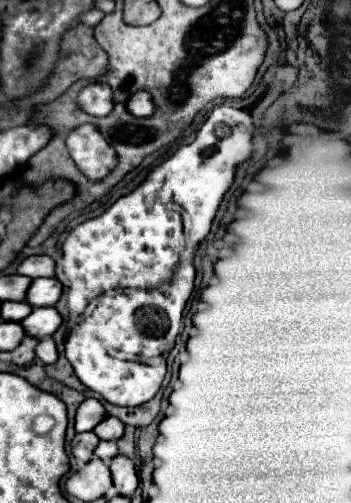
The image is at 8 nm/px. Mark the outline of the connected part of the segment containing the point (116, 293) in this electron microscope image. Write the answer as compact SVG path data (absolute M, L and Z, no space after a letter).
M218 106L212 110L212 114L208 116L208 120L204 122L204 126L200 128L196 140L188 146L182 146L180 150L176 150L176 154L172 154L164 164L156 166L146 180L128 196L122 196L120 200L116 200L102 216L94 218L94 220L86 220L80 226L76 226L70 236L66 238L62 250L64 250L64 274L70 280L70 288L68 288L68 310L70 310L70 320L68 320L68 338L66 338L66 358L70 360L70 364L74 366L76 376L80 378L80 382L84 386L88 386L90 390L98 392L100 396L104 396L108 402L116 404L116 406L140 406L148 400L152 400L156 396L156 392L162 386L162 380L166 376L166 358L174 346L174 340L180 332L180 324L182 324L182 310L194 290L194 280L196 277L196 269L194 266L194 256L197 252L200 242L208 236L210 226L214 222L214 216L220 208L220 202L224 198L224 194L230 190L234 176L236 176L236 168L252 158L252 134L234 134L234 132L254 132L254 124L252 118L246 110L238 110L232 106Z

